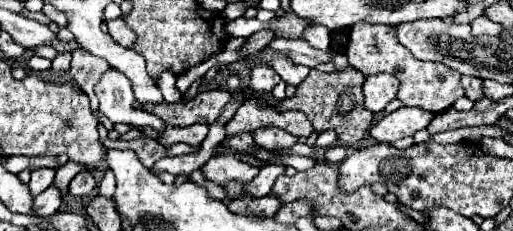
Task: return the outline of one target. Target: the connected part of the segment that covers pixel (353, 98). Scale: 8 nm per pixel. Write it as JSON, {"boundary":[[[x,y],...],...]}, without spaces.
{"boundary":[[[355,68],[335,70],[333,74],[311,70],[309,76],[303,80],[303,84],[297,86],[295,96],[281,100],[277,104],[277,110],[303,112],[311,120],[311,124],[317,132],[335,130],[339,144],[347,148],[347,146],[363,140],[371,128],[371,122],[373,122],[373,112],[363,108],[363,92],[361,92],[363,82],[365,82],[365,76]]]}

